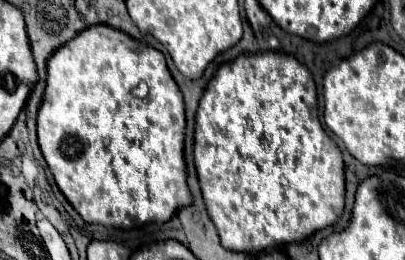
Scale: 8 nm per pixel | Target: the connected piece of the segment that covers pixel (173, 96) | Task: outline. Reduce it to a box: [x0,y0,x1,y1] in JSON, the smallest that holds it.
[37,25,193,229]

